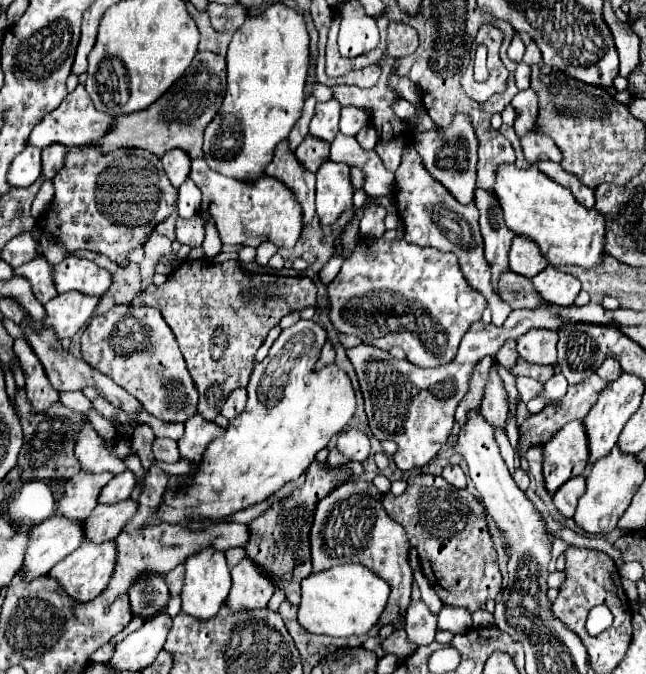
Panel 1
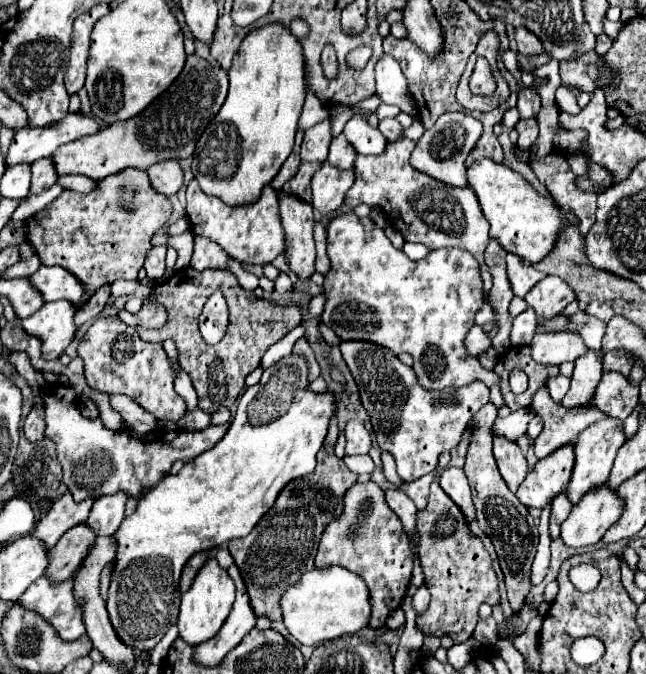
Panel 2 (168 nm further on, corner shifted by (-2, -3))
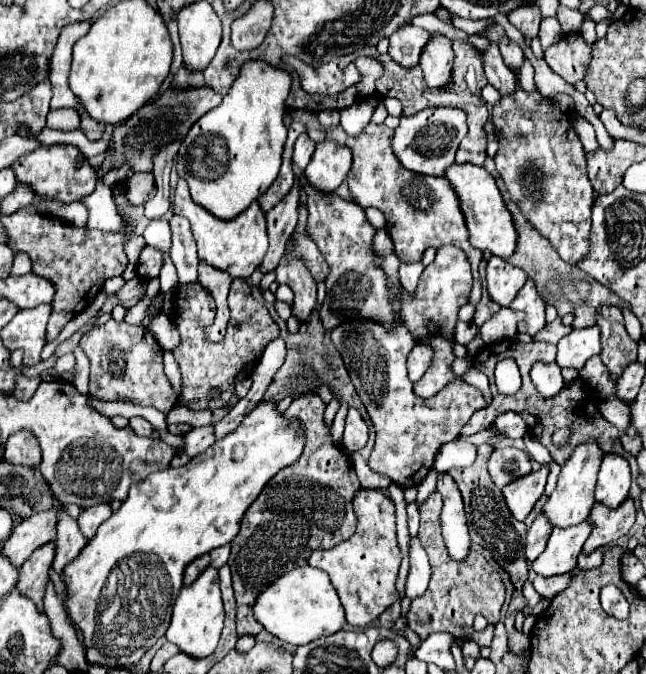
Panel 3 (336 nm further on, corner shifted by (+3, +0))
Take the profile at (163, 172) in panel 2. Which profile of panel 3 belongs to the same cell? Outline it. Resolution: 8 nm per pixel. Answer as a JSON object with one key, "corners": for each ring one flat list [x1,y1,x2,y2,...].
{"corners":[[135,172,127,180,127,190,125,196,133,204,143,204,155,190,155,176,153,172]]}

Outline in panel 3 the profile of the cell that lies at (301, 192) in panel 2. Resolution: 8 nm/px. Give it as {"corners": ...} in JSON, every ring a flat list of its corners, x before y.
{"corners":[[295,178,291,192,267,212,267,234,269,234,269,250,261,262,261,272,271,272,277,268,281,254,285,250,287,238,293,234,297,224,297,210,299,210,299,192,301,182]]}

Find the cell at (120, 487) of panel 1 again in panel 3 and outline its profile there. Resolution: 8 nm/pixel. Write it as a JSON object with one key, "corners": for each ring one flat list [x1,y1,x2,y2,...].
{"corners":[[97,504,97,506,91,506,91,508,85,508,81,510,77,522,79,522,79,528,83,532,85,538,93,538,99,530,99,526,113,514,111,506,109,504]]}

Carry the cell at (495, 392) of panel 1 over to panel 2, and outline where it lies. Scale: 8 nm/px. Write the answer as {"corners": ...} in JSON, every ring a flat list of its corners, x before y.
{"corners":[[494,437,494,457,502,479,510,491,516,491,528,473,528,463,520,447,504,437]]}

